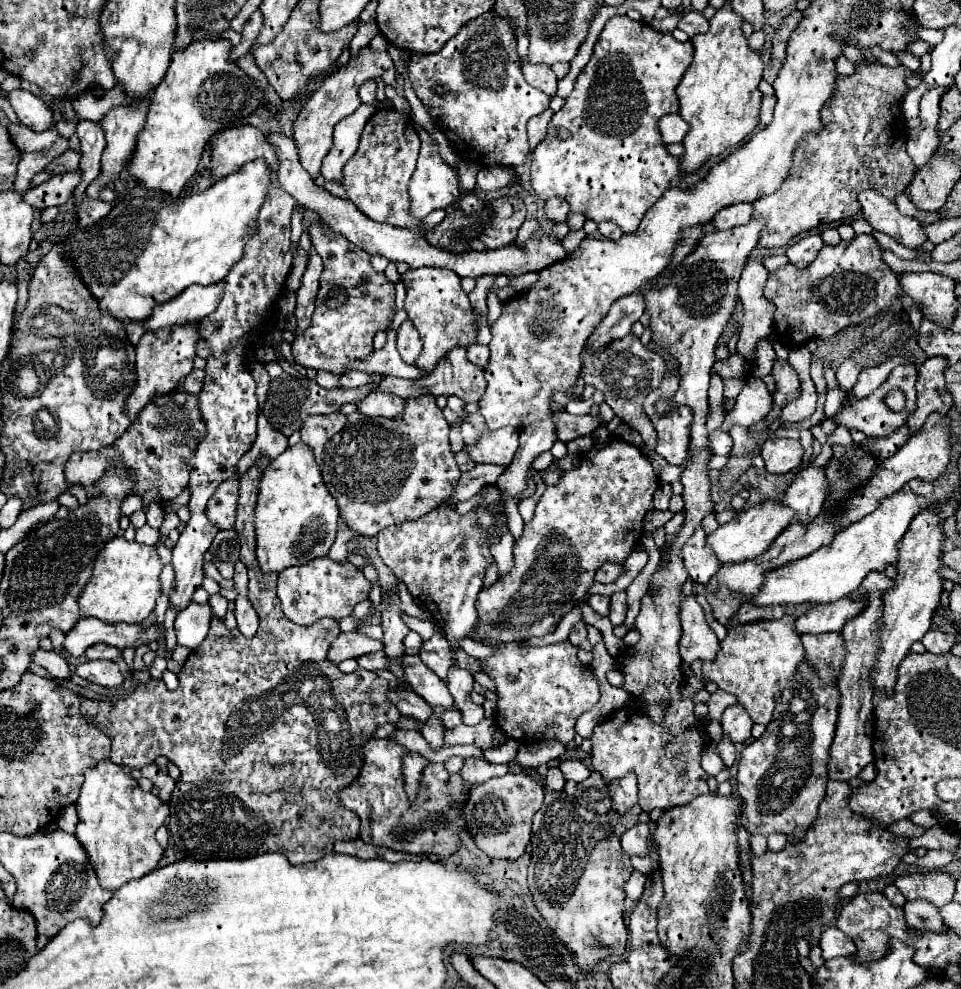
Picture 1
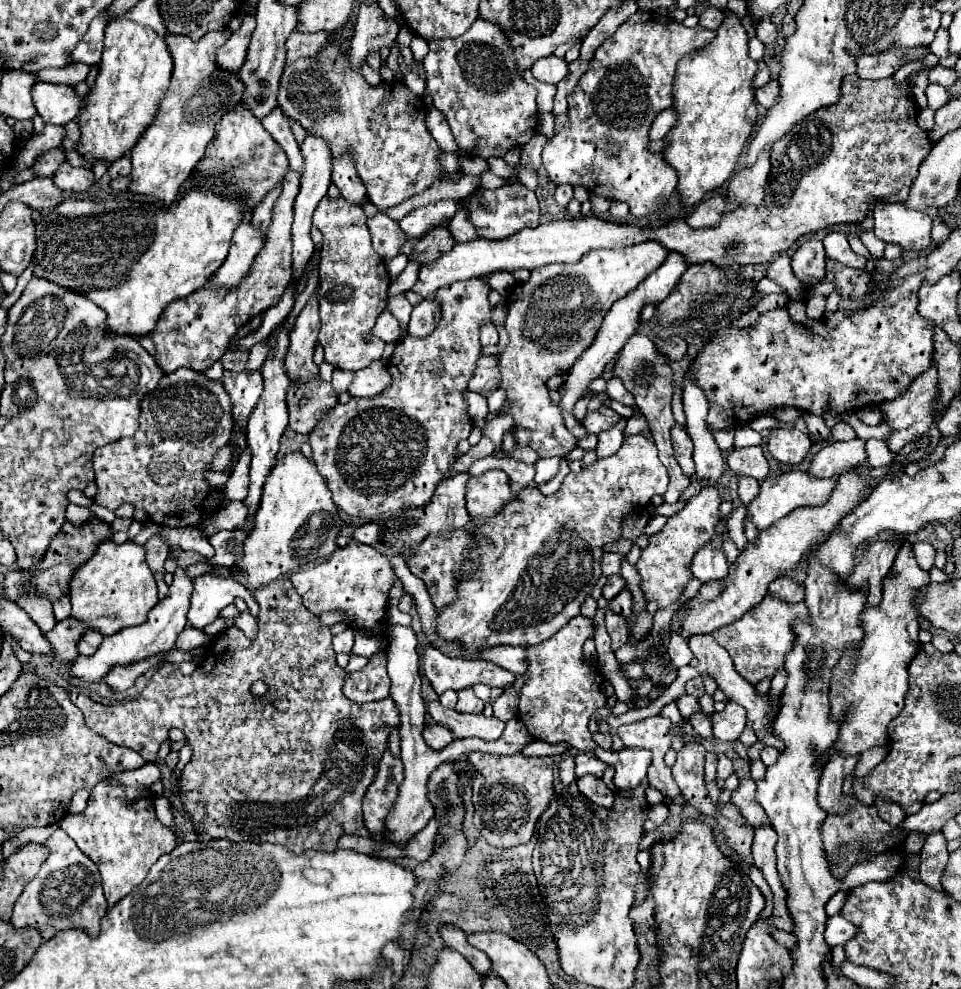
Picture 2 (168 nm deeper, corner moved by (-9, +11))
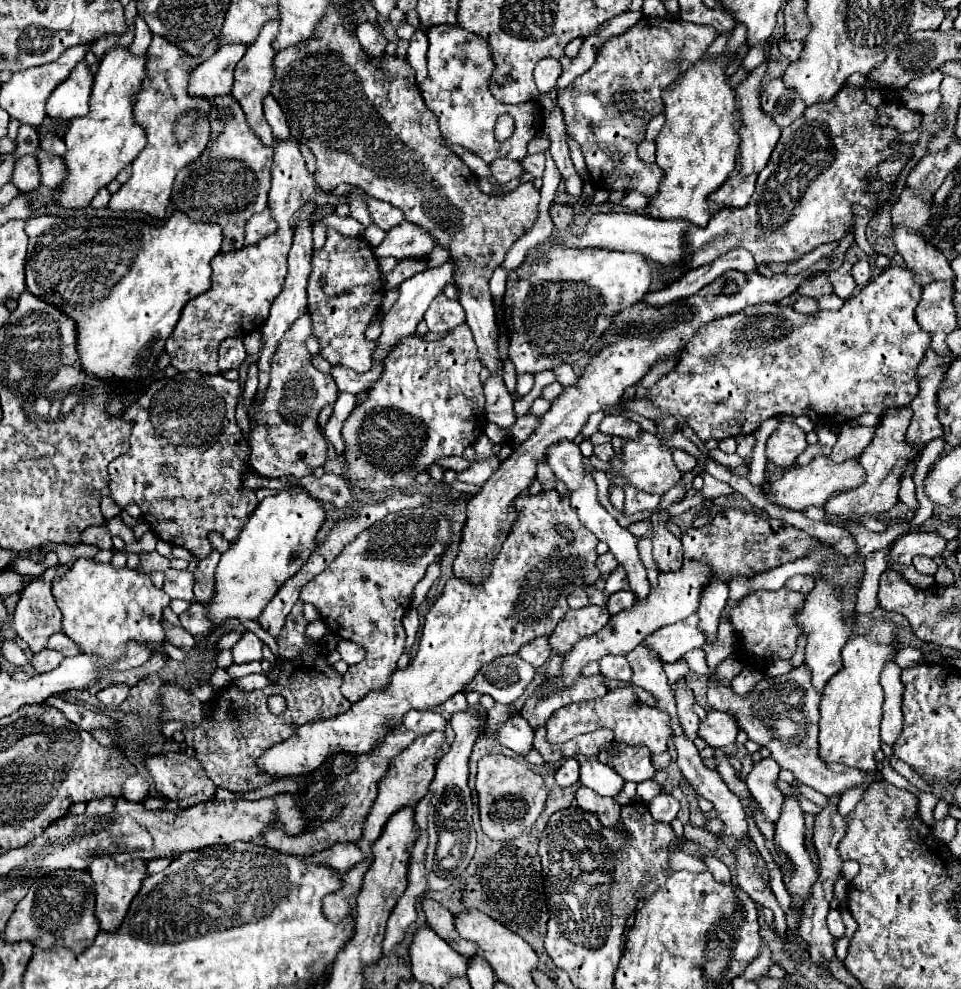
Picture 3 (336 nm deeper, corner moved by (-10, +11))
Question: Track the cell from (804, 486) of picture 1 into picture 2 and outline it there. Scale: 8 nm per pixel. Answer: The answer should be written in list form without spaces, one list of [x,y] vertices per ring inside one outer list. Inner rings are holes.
[[[855,438],[849,442],[833,442],[821,448],[811,466],[809,472],[819,476],[819,478],[829,478],[841,472],[847,472],[849,468],[863,466],[867,464],[867,454],[865,454],[865,442]]]

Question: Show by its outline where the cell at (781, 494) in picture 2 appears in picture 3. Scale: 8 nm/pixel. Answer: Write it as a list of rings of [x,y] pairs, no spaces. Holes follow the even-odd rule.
[[[816,456],[808,466],[792,466],[780,480],[768,482],[770,490],[766,498],[772,504],[778,504],[788,510],[804,510],[808,506],[822,506],[834,492],[850,490],[862,482],[862,468],[858,468],[858,460],[850,460],[846,464],[830,464],[826,456]]]

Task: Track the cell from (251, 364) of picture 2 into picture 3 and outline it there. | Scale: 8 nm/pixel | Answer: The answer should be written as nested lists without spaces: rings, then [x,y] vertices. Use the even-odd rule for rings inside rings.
[[[178,372],[174,378],[166,378],[166,380],[158,380],[158,382],[152,382],[148,386],[148,390],[136,400],[130,404],[130,408],[126,410],[126,420],[132,422],[132,436],[130,436],[130,450],[122,456],[118,456],[110,466],[108,466],[108,472],[110,472],[110,496],[114,498],[114,502],[124,510],[128,504],[138,504],[140,510],[142,510],[142,520],[148,522],[150,530],[164,542],[168,544],[174,544],[174,546],[184,546],[186,550],[190,550],[194,556],[198,556],[200,560],[210,556],[212,552],[212,544],[208,540],[208,534],[210,532],[220,532],[228,542],[236,542],[238,534],[242,532],[244,524],[248,522],[250,514],[254,512],[254,508],[258,506],[258,500],[256,500],[256,494],[254,490],[244,490],[242,484],[240,484],[240,478],[242,478],[242,462],[248,460],[248,446],[242,438],[242,432],[236,424],[236,406],[238,406],[238,394],[242,390],[242,382],[240,380],[226,380],[222,374],[202,374],[202,372]]]

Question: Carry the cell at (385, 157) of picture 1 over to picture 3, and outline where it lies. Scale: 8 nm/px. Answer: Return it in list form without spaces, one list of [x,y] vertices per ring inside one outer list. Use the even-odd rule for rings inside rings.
[[[332,4],[328,16],[322,20],[322,26],[318,26],[318,32],[314,32],[310,40],[284,48],[276,54],[276,78],[270,92],[282,106],[292,136],[298,142],[304,142],[316,156],[318,186],[324,192],[330,192],[338,184],[360,186],[372,198],[390,202],[392,206],[404,210],[408,222],[434,232],[438,244],[448,248],[452,258],[462,260],[462,272],[458,272],[458,280],[454,282],[460,294],[458,302],[466,312],[466,322],[474,334],[482,364],[494,372],[494,368],[498,368],[498,328],[488,280],[496,266],[500,266],[504,260],[508,248],[536,224],[540,192],[534,190],[534,184],[526,182],[504,196],[482,194],[478,188],[478,176],[474,172],[470,174],[470,168],[456,154],[442,146],[438,122],[426,108],[408,62],[396,56],[368,58],[356,36],[352,36],[346,28],[348,24],[356,26],[352,10],[346,10],[346,20],[340,20]]]

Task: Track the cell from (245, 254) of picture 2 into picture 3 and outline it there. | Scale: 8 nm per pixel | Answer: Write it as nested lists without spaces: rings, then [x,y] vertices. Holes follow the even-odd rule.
[[[264,210],[262,214],[254,214],[248,222],[246,222],[246,238],[244,238],[244,246],[256,244],[262,238],[266,238],[268,234],[272,234],[276,228],[272,216],[268,210]]]

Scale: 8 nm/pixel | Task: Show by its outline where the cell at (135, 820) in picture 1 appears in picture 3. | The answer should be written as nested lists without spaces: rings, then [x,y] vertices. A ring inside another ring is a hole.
[[[96,856],[90,864],[90,874],[96,884],[96,918],[100,920],[102,930],[114,930],[118,924],[124,920],[128,906],[132,898],[138,894],[138,888],[148,874],[146,870],[146,860],[130,860],[124,864],[118,864],[110,856]]]

